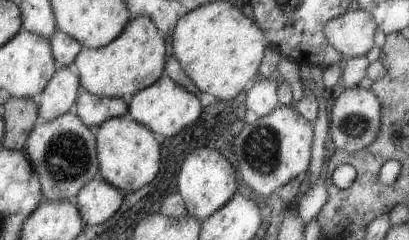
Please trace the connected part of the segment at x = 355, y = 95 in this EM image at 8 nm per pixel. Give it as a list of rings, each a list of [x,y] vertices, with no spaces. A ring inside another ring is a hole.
[[[349,87],[337,96],[329,113],[327,113],[328,134],[337,149],[352,153],[371,144],[379,132],[380,102],[371,89]]]

